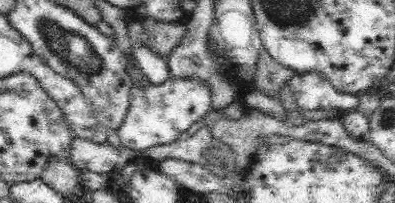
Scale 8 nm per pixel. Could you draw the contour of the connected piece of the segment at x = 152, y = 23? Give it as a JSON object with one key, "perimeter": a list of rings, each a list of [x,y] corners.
{"perimeter":[[[145,17],[142,22],[147,34],[146,46],[163,57],[168,57],[169,53],[185,37],[187,21],[169,21],[169,23],[165,23],[164,21]]]}

